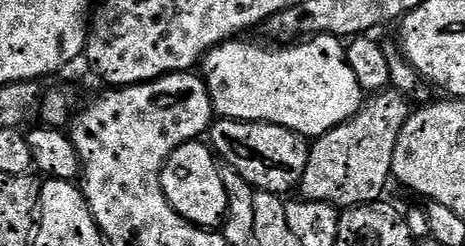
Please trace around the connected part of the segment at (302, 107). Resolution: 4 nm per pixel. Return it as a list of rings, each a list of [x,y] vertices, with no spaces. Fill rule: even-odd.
[[[309,37],[307,39],[301,40],[299,43],[288,43],[283,47],[276,47],[280,49],[267,49],[264,45],[251,45],[250,42],[244,41],[248,39],[233,39],[230,41],[224,42],[223,45],[218,46],[217,49],[211,49],[208,53],[207,57],[204,58],[202,62],[202,76],[204,82],[208,85],[208,90],[210,91],[210,99],[212,100],[212,108],[214,110],[215,116],[220,119],[227,119],[229,121],[265,121],[266,123],[270,123],[271,125],[281,125],[282,127],[286,127],[290,131],[294,131],[295,133],[301,133],[305,139],[315,139],[321,137],[322,135],[326,135],[330,132],[334,127],[338,127],[342,123],[346,123],[360,108],[362,108],[365,100],[366,94],[363,89],[361,89],[360,84],[358,83],[358,79],[354,79],[354,71],[350,71],[350,63],[348,62],[348,55],[345,49],[345,46],[342,44],[341,38],[339,37]]]

